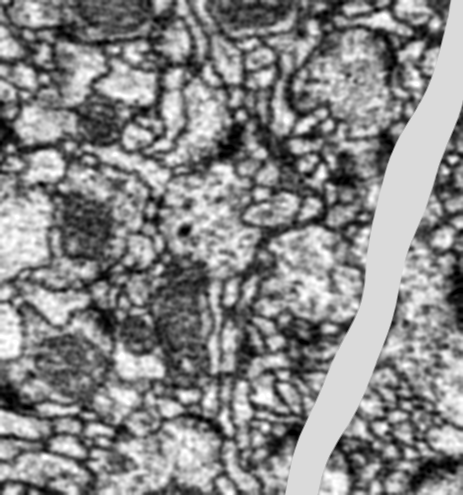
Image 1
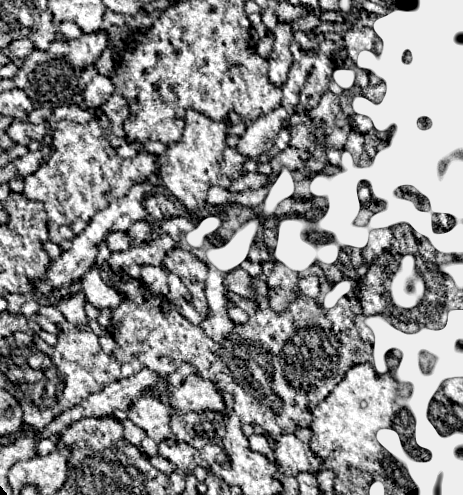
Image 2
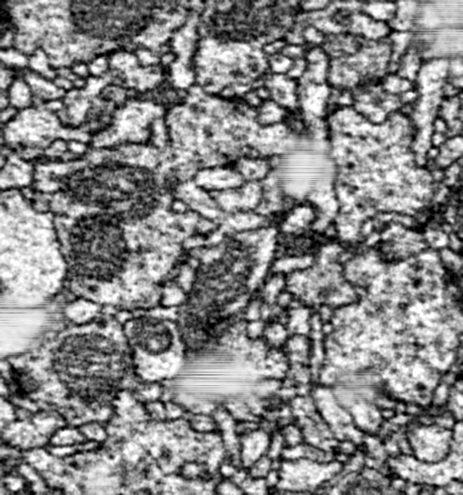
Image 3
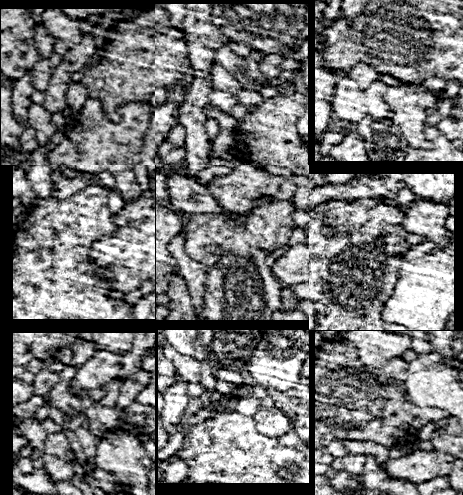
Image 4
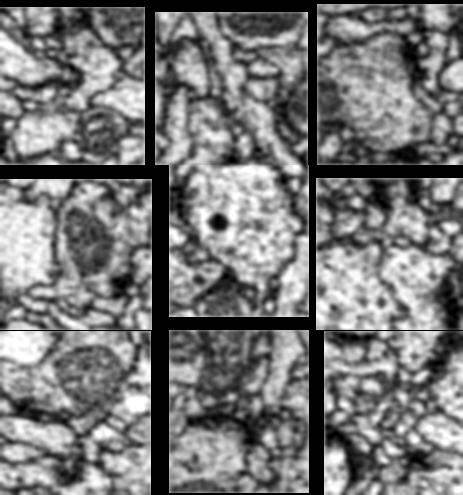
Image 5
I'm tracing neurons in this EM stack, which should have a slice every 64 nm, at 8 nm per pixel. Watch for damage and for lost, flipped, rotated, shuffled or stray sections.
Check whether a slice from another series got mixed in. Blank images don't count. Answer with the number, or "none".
none

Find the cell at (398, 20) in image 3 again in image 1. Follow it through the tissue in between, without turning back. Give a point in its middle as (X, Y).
(416, 7)

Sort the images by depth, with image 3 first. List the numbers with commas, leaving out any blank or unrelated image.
3, 2, 4, 1, 5

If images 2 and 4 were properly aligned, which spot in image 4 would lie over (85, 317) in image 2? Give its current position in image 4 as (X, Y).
(231, 88)

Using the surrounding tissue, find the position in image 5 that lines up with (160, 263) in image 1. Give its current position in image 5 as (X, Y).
(197, 256)

